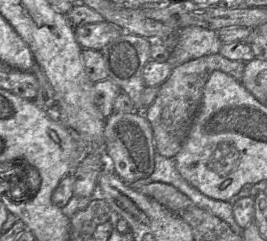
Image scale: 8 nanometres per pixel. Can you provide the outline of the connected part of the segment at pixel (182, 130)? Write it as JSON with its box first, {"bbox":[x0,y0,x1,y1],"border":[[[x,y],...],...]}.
{"bbox":[143,53,245,158],"border":[[[219,53],[173,67],[169,77],[159,86],[153,103],[143,111],[152,128],[156,152],[166,158],[174,158],[180,151],[200,107],[204,86],[212,72],[224,72],[241,82],[244,67],[245,62],[226,59]]]}

